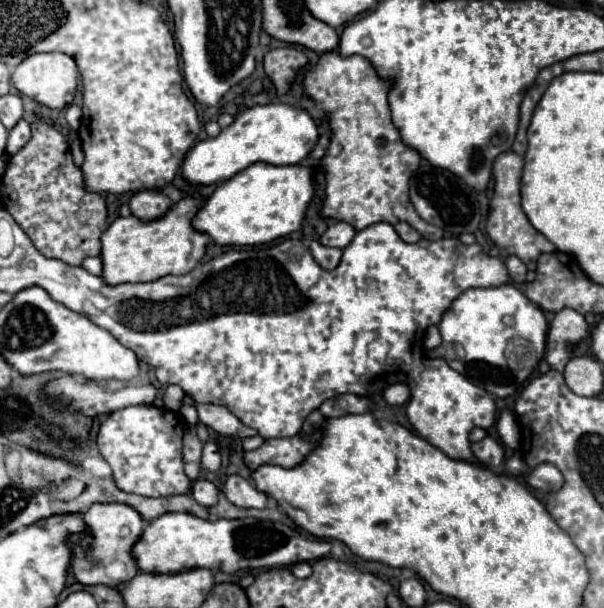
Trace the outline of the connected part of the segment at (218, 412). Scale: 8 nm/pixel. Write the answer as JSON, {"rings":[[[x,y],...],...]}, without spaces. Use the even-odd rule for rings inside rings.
{"rings":[[[184,394],[182,404],[192,404],[198,410],[198,418],[200,422],[204,422],[206,426],[214,428],[220,434],[228,434],[228,436],[240,436],[240,438],[252,438],[258,432],[254,428],[244,426],[236,416],[232,416],[232,412],[224,406],[216,406],[216,404],[198,404],[192,400],[192,396]]]}

